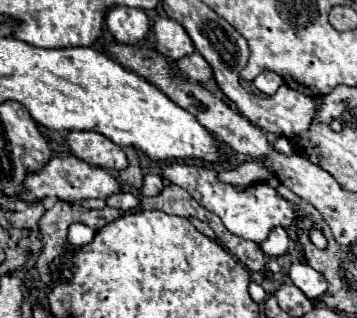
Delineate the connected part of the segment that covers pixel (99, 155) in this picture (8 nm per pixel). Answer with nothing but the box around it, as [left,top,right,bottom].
[67,132,129,170]

